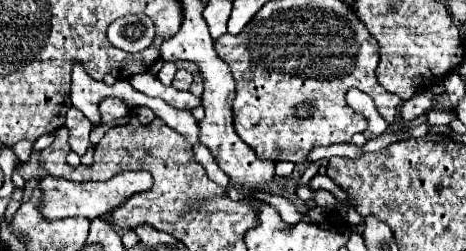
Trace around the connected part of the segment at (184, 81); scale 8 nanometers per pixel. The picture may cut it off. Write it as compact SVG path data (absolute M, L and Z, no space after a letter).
M179 69L179 71L175 73L173 87L175 87L175 89L179 89L179 91L189 91L189 87L191 87L191 79L193 79L193 75L191 75L189 71Z

